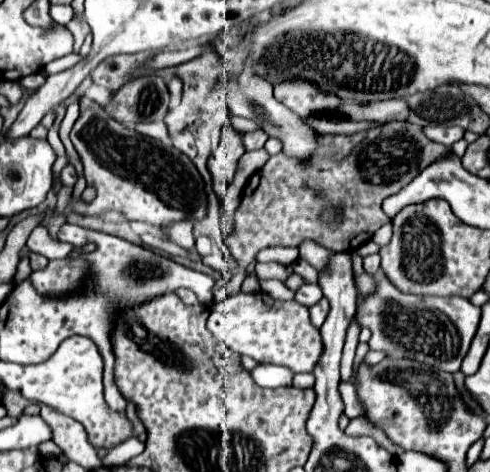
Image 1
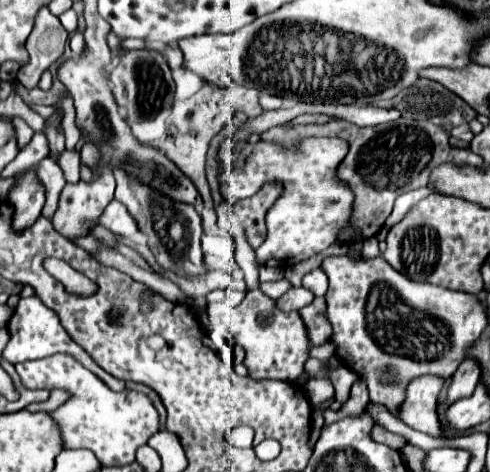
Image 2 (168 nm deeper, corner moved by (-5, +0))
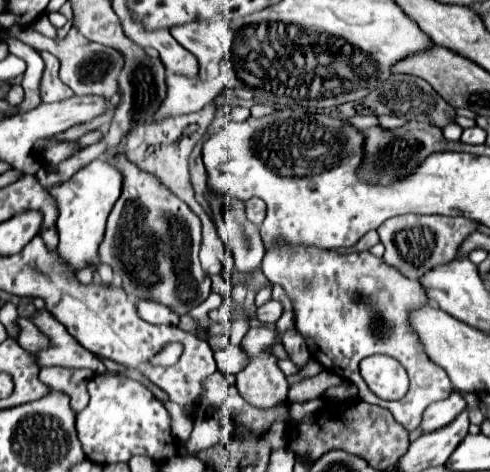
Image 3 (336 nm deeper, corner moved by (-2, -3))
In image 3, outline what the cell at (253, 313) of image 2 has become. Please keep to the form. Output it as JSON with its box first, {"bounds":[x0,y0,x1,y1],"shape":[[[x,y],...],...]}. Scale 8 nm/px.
{"bounds":[237,324,289,408],"shape":[[[261,324],[257,328],[251,328],[245,338],[241,340],[241,348],[247,354],[247,366],[237,374],[237,388],[239,394],[257,408],[271,408],[273,404],[279,404],[281,400],[287,400],[289,384],[285,380],[285,374],[277,366],[277,356],[271,352],[271,346],[277,344],[279,330],[275,324]]]}

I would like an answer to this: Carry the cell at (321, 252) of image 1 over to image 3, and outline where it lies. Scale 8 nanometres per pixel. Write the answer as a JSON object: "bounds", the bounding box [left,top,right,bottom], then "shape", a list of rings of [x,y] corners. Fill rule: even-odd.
{"bounds":[261,244,453,432],"shape":[[[283,244],[273,248],[273,252],[265,254],[261,270],[271,284],[281,284],[287,290],[287,294],[293,298],[293,302],[295,302],[295,324],[297,324],[297,328],[301,328],[303,336],[307,338],[307,346],[309,346],[311,356],[317,358],[325,366],[325,370],[333,370],[343,380],[353,382],[359,390],[357,396],[363,402],[387,408],[399,424],[403,424],[409,432],[413,432],[421,424],[423,410],[431,402],[445,400],[451,394],[453,386],[451,386],[449,376],[445,374],[445,370],[441,366],[431,362],[431,358],[427,356],[421,340],[417,338],[417,334],[415,334],[415,330],[409,322],[411,312],[429,304],[429,296],[427,296],[425,288],[421,286],[421,282],[401,276],[395,268],[387,266],[383,258],[377,258],[371,252],[337,254],[333,250],[317,250],[317,248],[289,250]],[[373,354],[387,354],[387,356],[399,360],[401,366],[407,370],[411,386],[409,386],[407,396],[401,398],[399,402],[385,402],[385,400],[377,398],[367,388],[365,380],[361,378],[359,362],[367,356],[373,356]]]}

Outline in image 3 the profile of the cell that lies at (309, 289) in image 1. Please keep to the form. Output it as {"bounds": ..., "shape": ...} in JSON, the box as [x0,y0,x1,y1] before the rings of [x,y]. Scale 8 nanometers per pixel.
{"bounds":[257,300,283,324],"shape":[[[269,300],[267,304],[263,304],[259,310],[257,310],[257,318],[263,322],[263,324],[271,324],[271,322],[277,322],[283,314],[283,304],[277,302],[277,300]]]}

